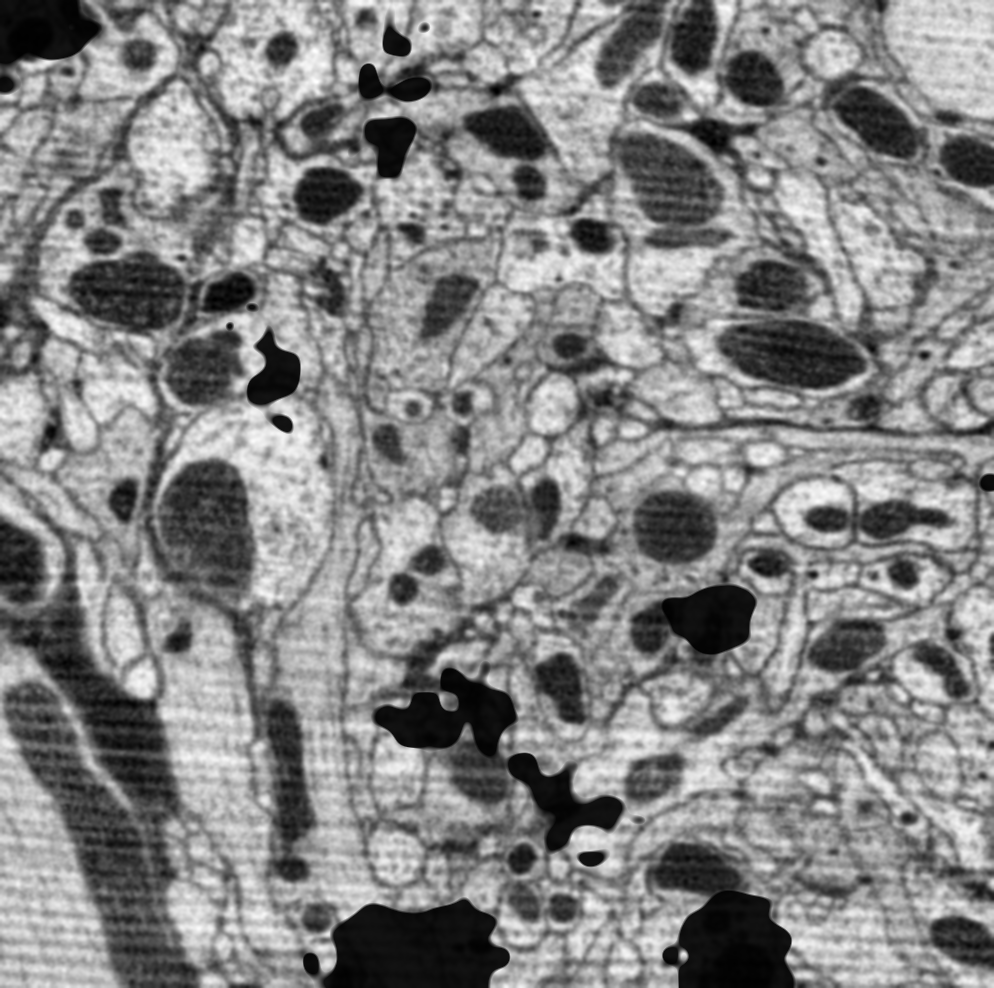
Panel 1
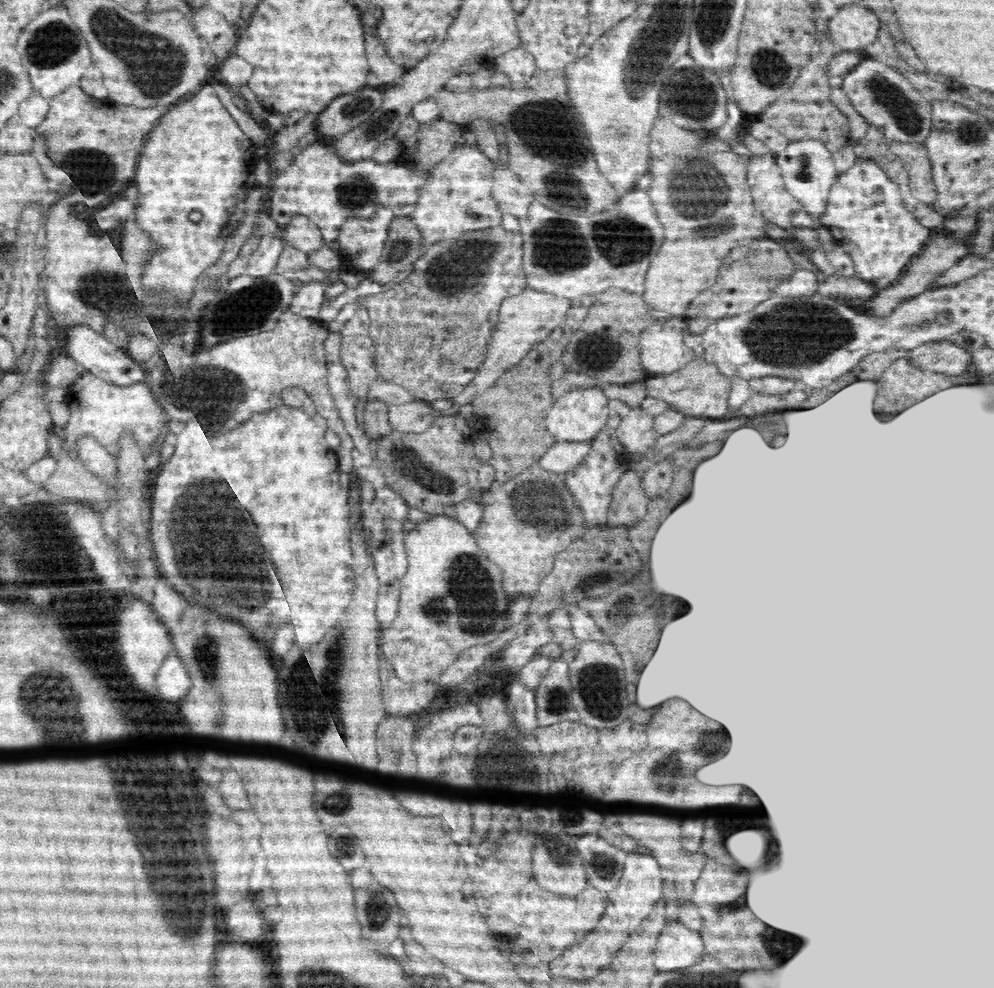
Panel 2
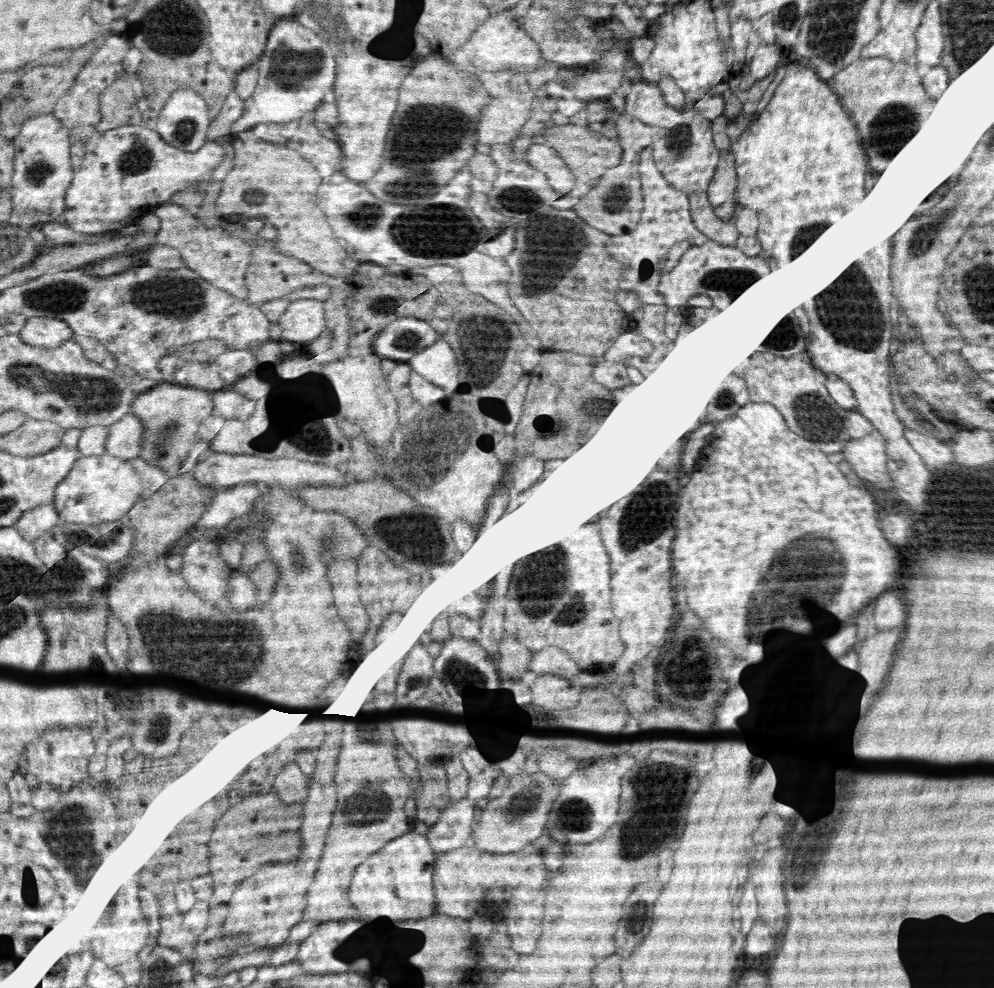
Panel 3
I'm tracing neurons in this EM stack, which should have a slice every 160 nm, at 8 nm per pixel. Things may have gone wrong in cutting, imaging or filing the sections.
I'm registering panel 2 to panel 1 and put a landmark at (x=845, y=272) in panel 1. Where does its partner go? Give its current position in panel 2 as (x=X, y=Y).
(x=833, y=251)

